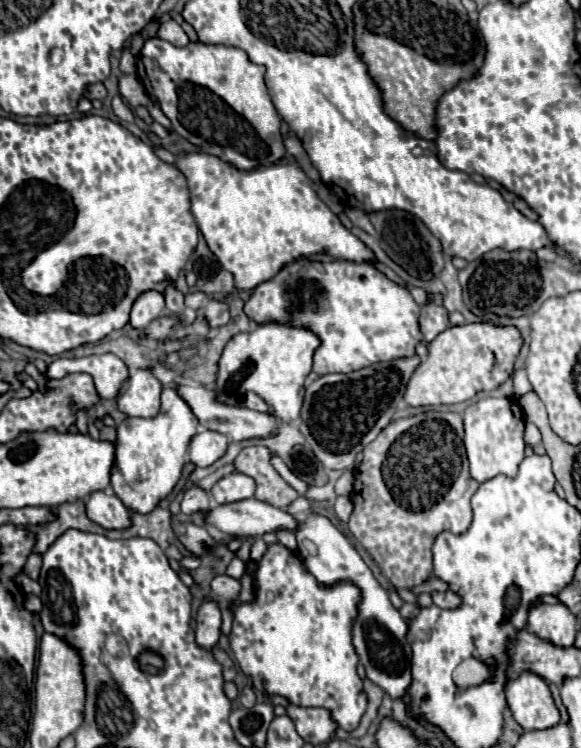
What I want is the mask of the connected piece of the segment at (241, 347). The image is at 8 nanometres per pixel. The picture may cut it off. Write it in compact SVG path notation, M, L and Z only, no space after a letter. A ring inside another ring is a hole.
M264 324L250 334L236 334L220 358L216 378L220 400L272 414L282 422L296 420L304 400L304 380L312 370L312 356L318 346L320 340L310 330L280 324Z

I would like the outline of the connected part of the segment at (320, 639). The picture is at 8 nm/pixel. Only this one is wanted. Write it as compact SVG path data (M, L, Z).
M280 542L268 544L266 554L256 562L254 582L256 582L254 600L240 604L236 608L234 626L228 636L230 648L242 672L252 678L256 690L262 690L268 696L274 694L284 696L296 706L328 708L340 728L348 732L354 730L368 706L368 696L356 672L358 654L352 646L352 626L358 616L360 588L354 586L352 582L320 586L318 580L306 570L298 552L286 548Z

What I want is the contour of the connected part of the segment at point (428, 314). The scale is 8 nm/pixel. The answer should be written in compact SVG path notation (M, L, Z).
M428 300L420 310L420 330L422 330L424 340L432 342L448 326L450 326L448 310L444 306L438 306L432 300Z

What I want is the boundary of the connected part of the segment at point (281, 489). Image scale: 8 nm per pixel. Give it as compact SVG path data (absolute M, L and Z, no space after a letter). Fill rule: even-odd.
M246 446L236 456L236 470L254 478L254 498L278 508L286 508L296 500L296 490L284 482L284 478L270 464L272 452L266 446Z

